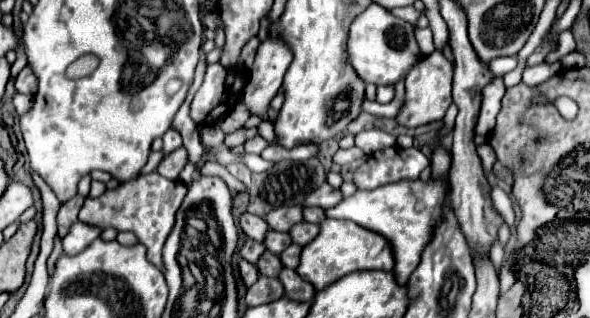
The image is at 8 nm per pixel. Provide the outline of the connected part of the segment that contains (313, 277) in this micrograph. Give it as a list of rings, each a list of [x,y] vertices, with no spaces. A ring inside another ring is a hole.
[[[324,220],[320,224],[318,236],[302,248],[300,266],[296,268],[298,276],[310,282],[316,290],[340,280],[346,274],[360,270],[384,270],[390,272],[394,266],[394,256],[390,244],[366,228],[360,228],[348,220]]]

